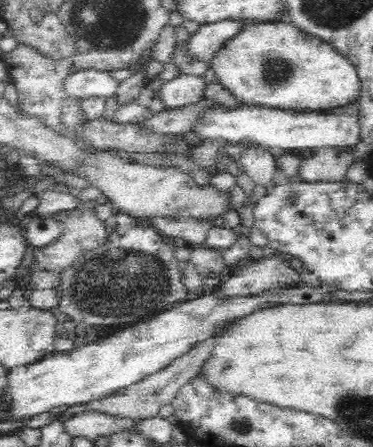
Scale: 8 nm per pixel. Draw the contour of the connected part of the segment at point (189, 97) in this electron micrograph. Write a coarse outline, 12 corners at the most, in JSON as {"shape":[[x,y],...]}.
{"shape":[[180,74],[161,85],[165,109],[204,100],[204,75]]}

